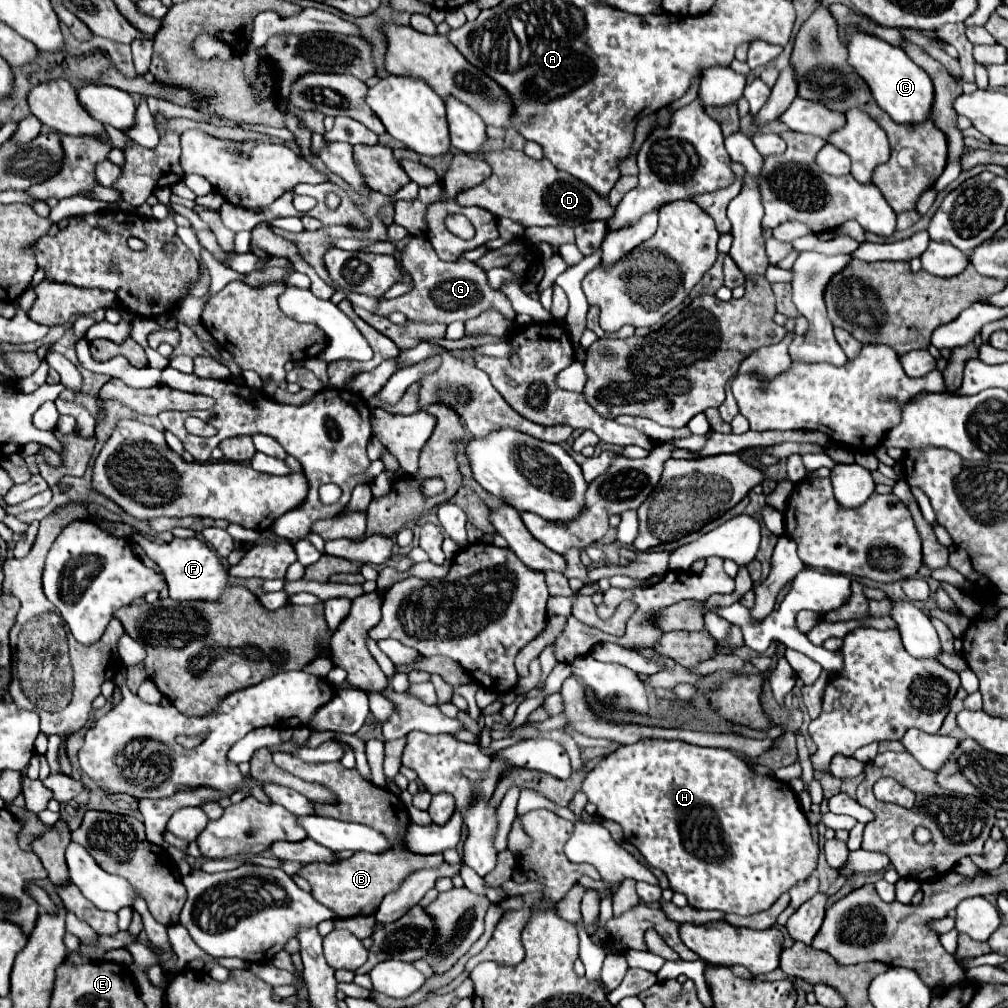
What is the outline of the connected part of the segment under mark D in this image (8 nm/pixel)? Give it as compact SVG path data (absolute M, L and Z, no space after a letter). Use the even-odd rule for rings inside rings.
M485 150L485 162L491 166L491 176L477 188L465 190L457 196L461 206L483 206L497 218L511 218L521 226L577 226L589 220L607 220L613 214L605 196L587 188L581 180L567 172L559 172L551 162L533 160L519 150Z

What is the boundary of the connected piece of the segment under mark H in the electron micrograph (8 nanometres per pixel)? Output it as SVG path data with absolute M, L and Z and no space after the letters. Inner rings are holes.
M643 738L635 744L629 746L619 746L615 752L611 752L607 758L603 758L583 780L581 790L587 794L587 798L597 804L597 814L605 820L613 820L617 824L621 824L625 840L631 842L641 854L643 858L649 862L649 866L659 868L665 872L665 876L669 878L669 888L673 892L681 892L689 906L699 908L699 910L721 910L721 912L731 912L731 914L739 914L739 916L751 916L755 912L763 912L769 910L773 906L773 902L779 900L781 894L789 892L793 886L797 886L799 882L807 880L811 874L815 874L817 870L817 858L819 858L819 844L813 840L811 836L811 824L807 820L807 816L803 814L799 800L795 796L795 792L791 790L791 786L787 782L779 782L773 776L761 776L751 772L751 768L737 758L731 750L719 750L719 748L701 748L701 746L693 746L681 740L657 740L657 738Z

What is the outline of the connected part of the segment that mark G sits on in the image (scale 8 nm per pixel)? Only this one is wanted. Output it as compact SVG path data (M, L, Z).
M423 234L413 236L409 244L401 250L399 256L401 270L407 272L413 280L413 288L393 300L381 300L379 302L379 314L389 316L391 312L403 312L411 320L423 320L423 322L443 322L451 324L455 320L471 320L477 318L483 310L495 308L503 312L505 318L513 320L517 312L511 308L511 302L503 296L501 290L493 290L487 284L487 276L477 264L467 262L467 260L457 260L457 262L443 262L433 246L425 240Z

